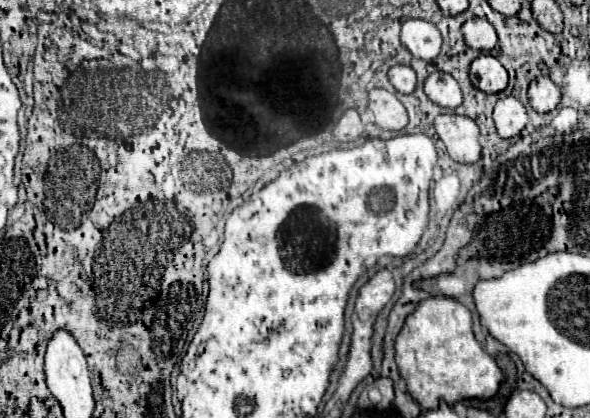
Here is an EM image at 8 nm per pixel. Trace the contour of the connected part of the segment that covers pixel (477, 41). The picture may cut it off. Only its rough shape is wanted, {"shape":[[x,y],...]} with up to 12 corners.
{"shape":[[487,19],[465,21],[465,43],[479,51],[497,45],[497,33]]}

